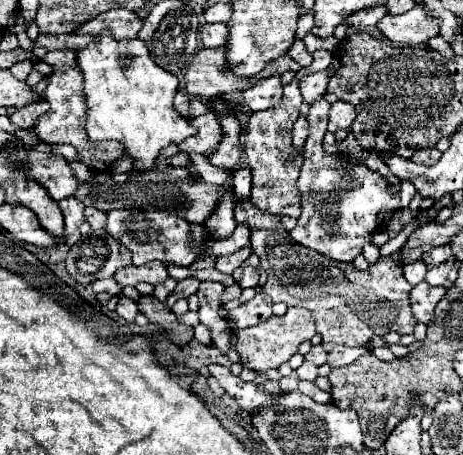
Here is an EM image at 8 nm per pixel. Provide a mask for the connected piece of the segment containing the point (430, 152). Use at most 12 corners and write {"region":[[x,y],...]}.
{"region":[[437,147],[417,149],[413,153],[415,163],[435,165],[441,157]]}

